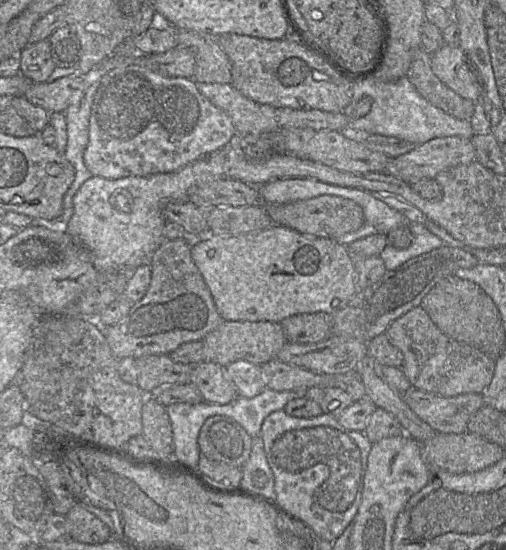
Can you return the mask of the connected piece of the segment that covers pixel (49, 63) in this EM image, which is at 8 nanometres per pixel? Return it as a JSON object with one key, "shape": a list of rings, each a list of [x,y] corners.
{"shape":[[[48,39],[28,44],[18,53],[18,59],[19,73],[34,83],[45,82],[56,66]]]}

